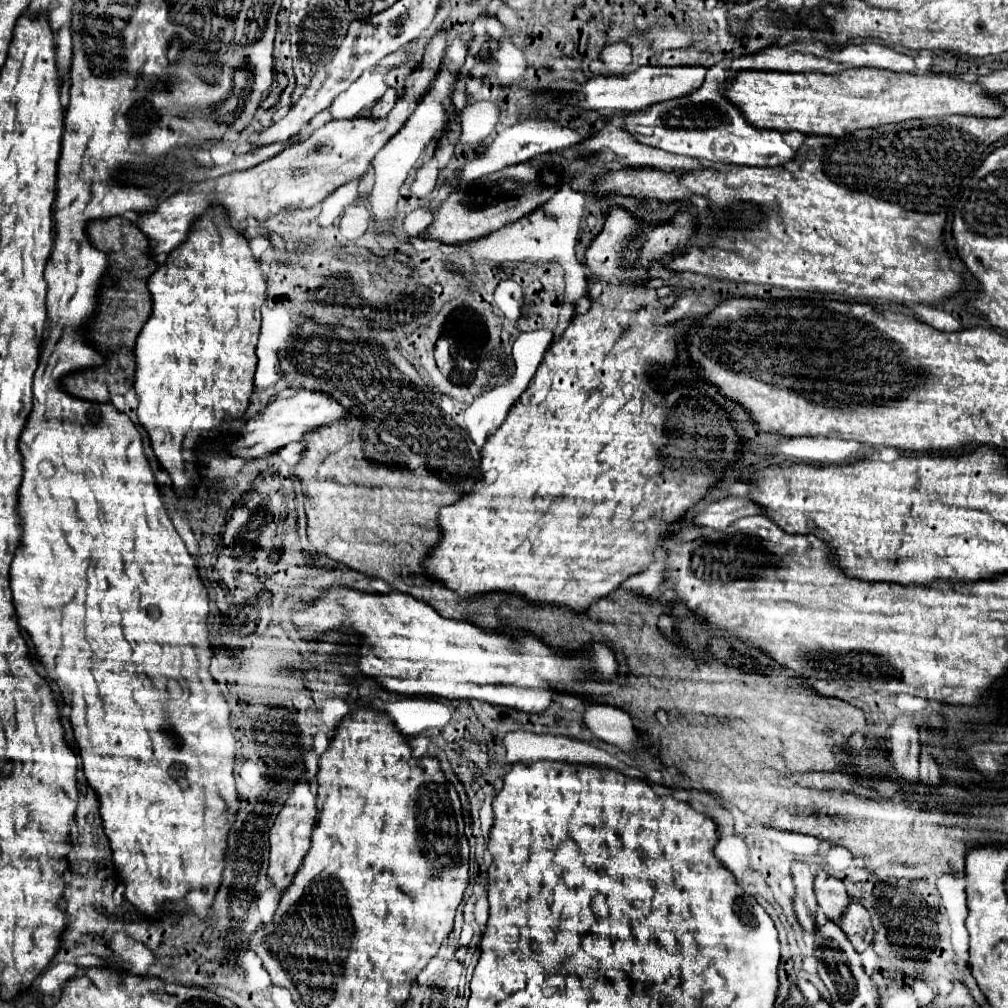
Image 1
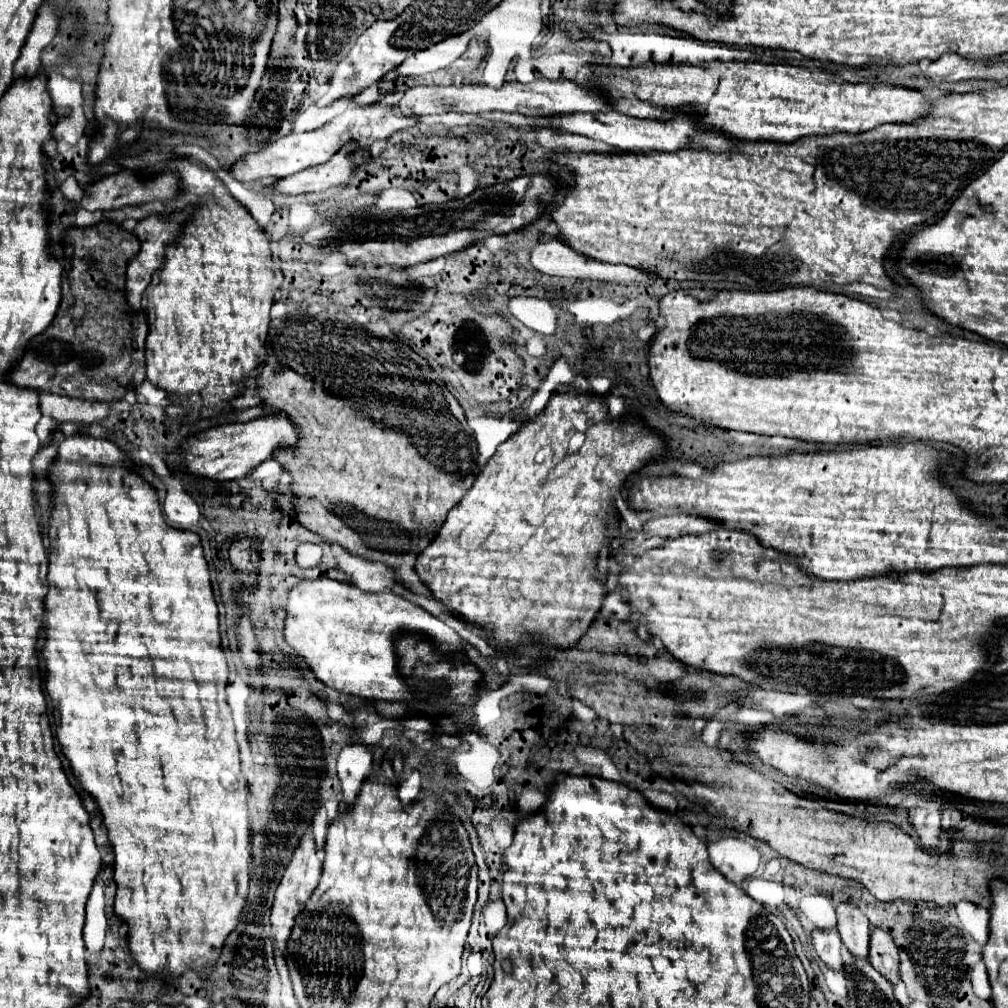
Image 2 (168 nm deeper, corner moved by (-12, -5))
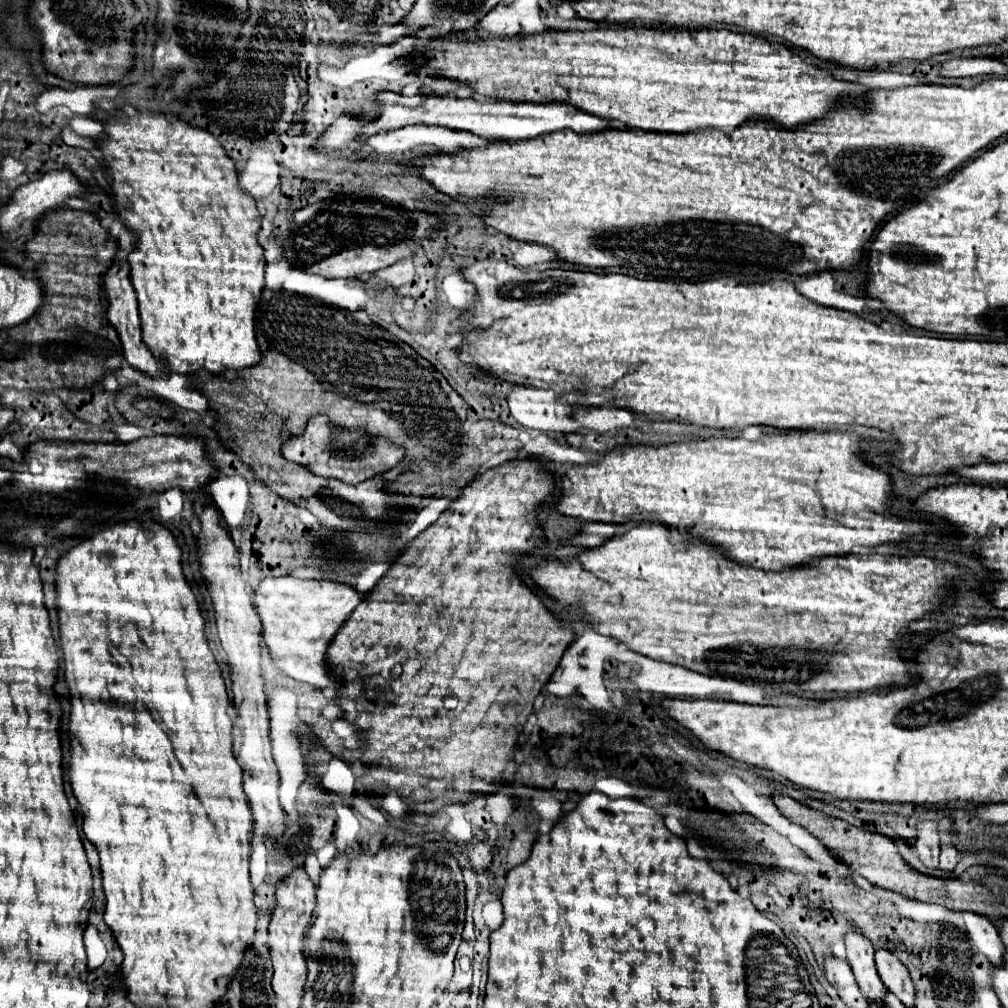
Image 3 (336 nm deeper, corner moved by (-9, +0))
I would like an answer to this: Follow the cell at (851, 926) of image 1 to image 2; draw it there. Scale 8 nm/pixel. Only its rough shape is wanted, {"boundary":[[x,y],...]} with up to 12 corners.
{"boundary":[[872,929],[870,963],[892,985],[900,981],[898,947]]}

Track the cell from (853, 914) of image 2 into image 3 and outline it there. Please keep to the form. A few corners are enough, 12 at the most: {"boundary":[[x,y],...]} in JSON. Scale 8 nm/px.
{"boundary":[[853,928],[845,934],[847,960],[863,996],[883,1000],[873,944]]}

